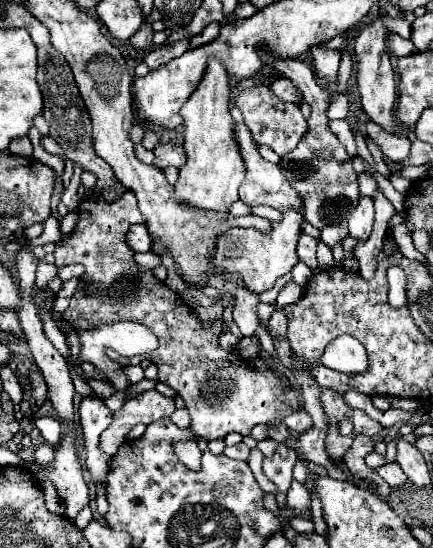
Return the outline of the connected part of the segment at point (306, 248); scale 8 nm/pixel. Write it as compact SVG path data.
M302 234L300 240L298 240L298 258L308 266L308 268L318 268L318 262L316 262L316 244L318 240L308 236L308 234Z

